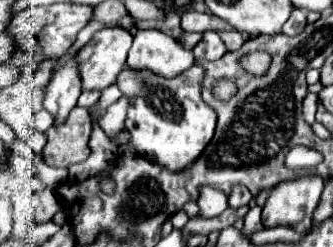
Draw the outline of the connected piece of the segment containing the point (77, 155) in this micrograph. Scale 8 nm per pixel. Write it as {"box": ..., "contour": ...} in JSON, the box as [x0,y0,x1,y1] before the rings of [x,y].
{"box":[43,108,93,168],"contour":[[[75,108],[67,122],[59,128],[49,128],[47,144],[43,148],[43,160],[49,166],[67,168],[69,164],[83,162],[89,154],[89,138],[91,138],[93,122],[85,108]]]}

